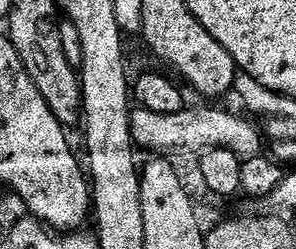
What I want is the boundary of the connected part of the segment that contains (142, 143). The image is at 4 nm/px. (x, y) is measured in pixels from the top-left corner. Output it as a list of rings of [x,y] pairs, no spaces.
[[[183,107],[180,111],[176,111],[176,115],[156,115],[156,111],[148,111],[147,109],[140,109],[135,108],[133,112],[130,114],[130,130],[132,131],[132,135],[134,136],[134,143],[135,146],[139,150],[142,149],[154,149],[150,151],[157,151],[159,154],[162,155],[171,155],[170,153],[182,153],[187,149],[188,152],[194,153],[193,155],[201,154],[203,151],[208,149],[227,149],[228,151],[232,151],[233,153],[238,156],[240,159],[245,159],[248,157],[257,157],[259,154],[263,152],[262,145],[264,146],[264,137],[263,134],[260,132],[259,126],[258,129],[256,126],[253,125],[250,120],[247,119],[245,116],[237,117],[234,113],[229,113],[226,109],[190,109],[190,107]]]

